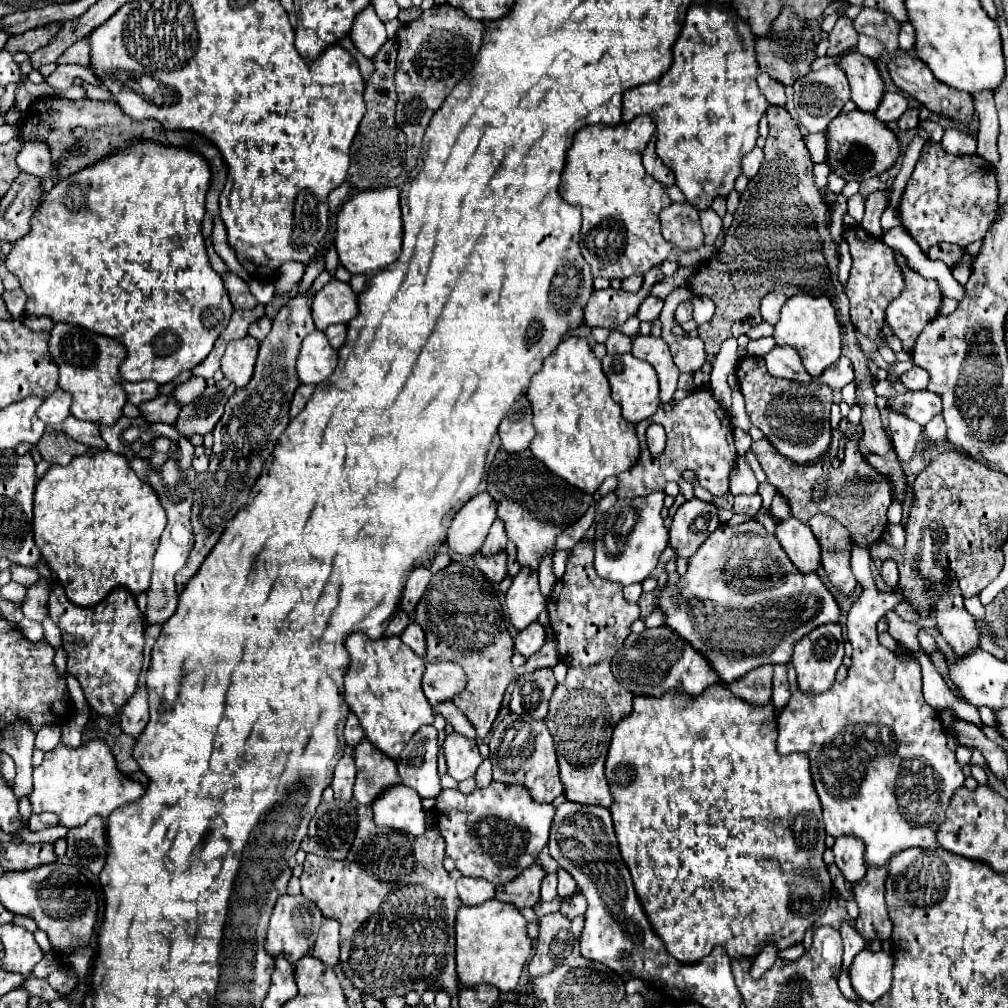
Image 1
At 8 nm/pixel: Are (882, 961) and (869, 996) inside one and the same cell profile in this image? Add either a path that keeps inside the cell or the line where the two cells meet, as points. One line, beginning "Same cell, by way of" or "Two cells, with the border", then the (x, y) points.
Same cell, by way of (874, 995)

